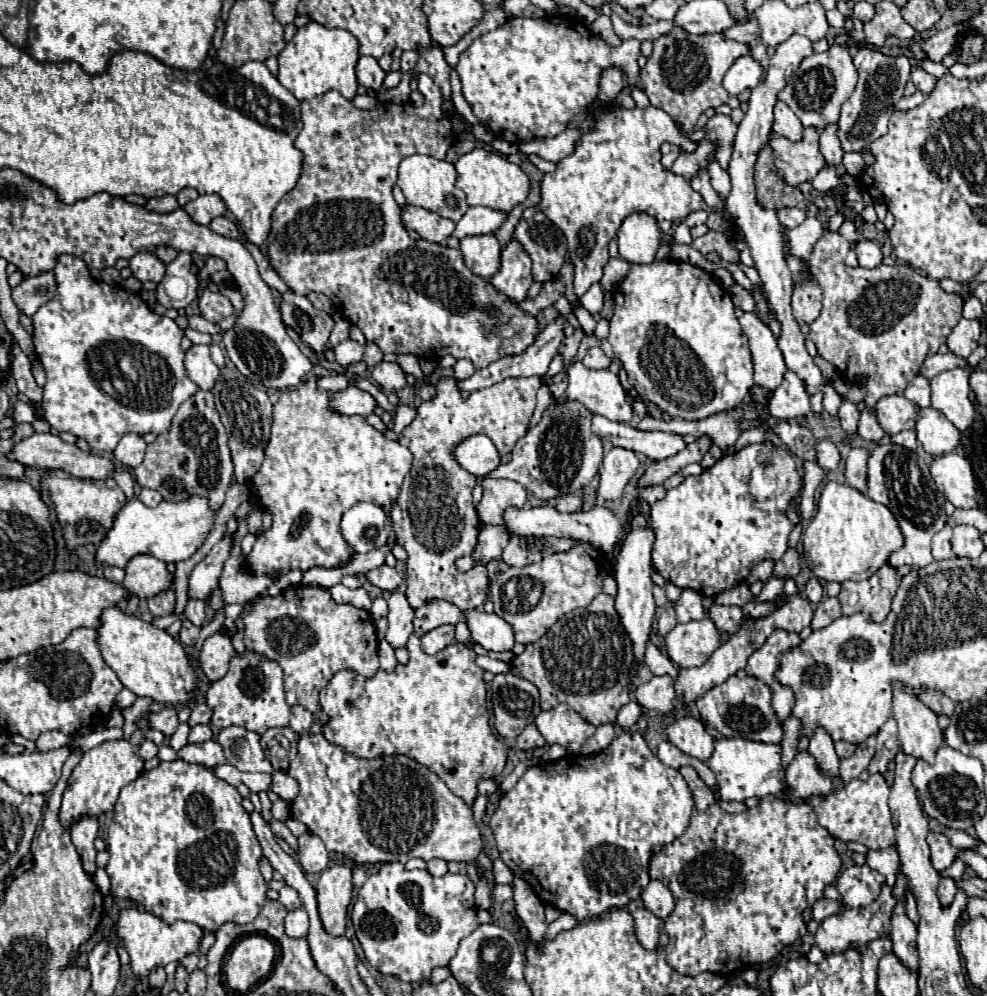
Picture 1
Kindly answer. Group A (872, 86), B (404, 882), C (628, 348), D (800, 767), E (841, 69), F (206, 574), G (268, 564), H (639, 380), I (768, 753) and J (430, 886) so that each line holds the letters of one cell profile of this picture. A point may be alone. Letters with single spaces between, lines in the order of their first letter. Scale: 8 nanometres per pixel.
A
B J
C H
D
E
F
G
I

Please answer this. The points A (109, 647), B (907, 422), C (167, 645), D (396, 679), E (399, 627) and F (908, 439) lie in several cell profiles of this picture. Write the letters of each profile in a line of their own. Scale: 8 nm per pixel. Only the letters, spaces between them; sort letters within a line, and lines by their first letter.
A C
B
D
E
F

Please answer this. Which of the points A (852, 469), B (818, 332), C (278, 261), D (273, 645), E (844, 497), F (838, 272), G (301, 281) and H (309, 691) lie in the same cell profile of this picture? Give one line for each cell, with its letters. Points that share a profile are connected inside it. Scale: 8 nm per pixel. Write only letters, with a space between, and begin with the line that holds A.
A
B F
C G
D H
E

